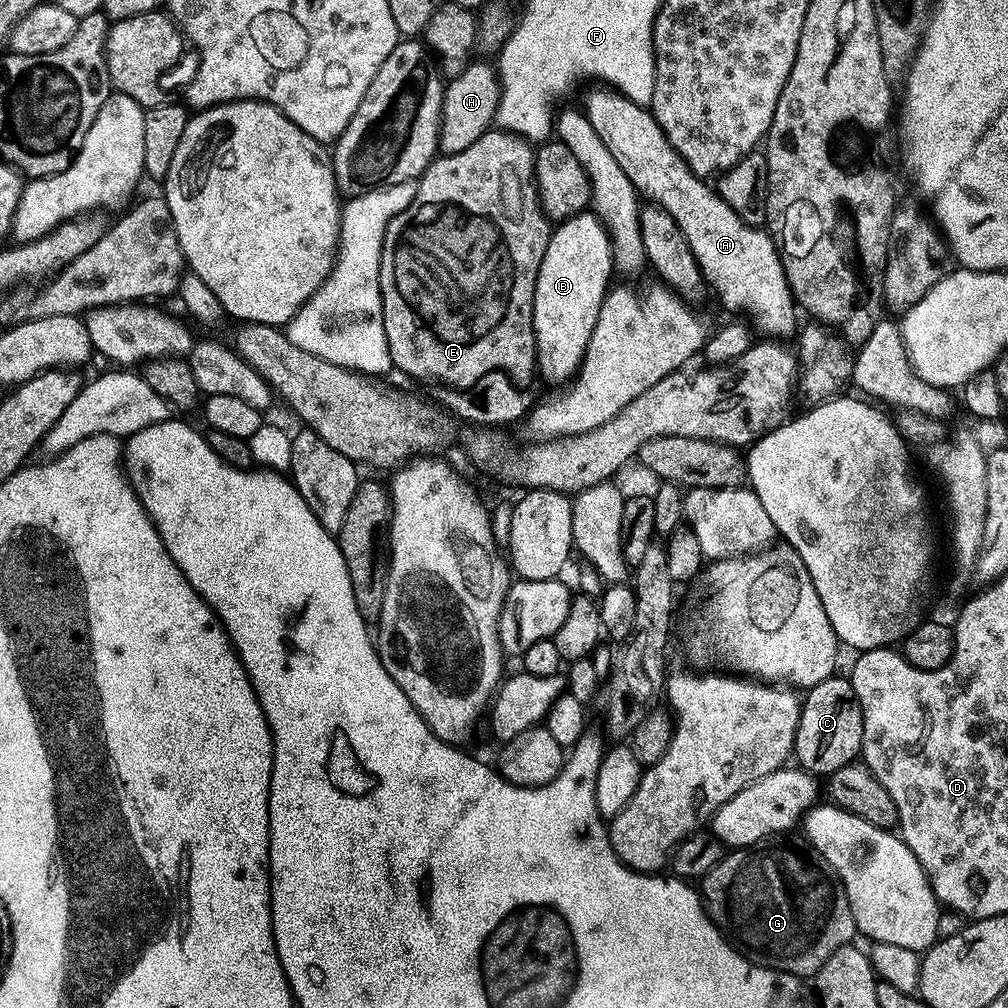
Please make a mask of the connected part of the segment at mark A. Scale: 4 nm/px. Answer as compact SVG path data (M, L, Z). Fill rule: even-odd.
M596 86L596 89L585 98L582 103L582 111L588 117L590 126L602 138L606 150L614 154L614 162L626 170L626 178L636 187L641 197L647 198L651 203L659 204L678 222L690 250L700 267L700 273L709 285L716 287L716 296L732 312L745 312L756 319L754 328L764 338L784 338L797 331L796 312L798 305L792 297L792 291L788 285L788 279L784 273L784 261L780 255L780 249L773 237L763 227L748 224L724 199L719 191L712 188L707 179L695 176L686 166L686 162L674 150L674 146L668 140L668 136L660 129L658 122L652 117L647 107L635 104L633 100L623 96L622 93L608 86Z

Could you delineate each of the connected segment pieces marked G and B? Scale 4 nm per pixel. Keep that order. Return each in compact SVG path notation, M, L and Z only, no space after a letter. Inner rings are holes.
M776 838L771 842L754 844L750 848L729 851L699 881L698 888L717 928L732 922L734 934L726 937L729 944L753 964L772 968L775 972L789 972L801 978L815 977L830 954L842 946L853 943L858 933L854 914L850 910L848 895L844 891L832 893L834 873L826 858L807 842L799 844L792 838Z
M585 210L576 216L559 221L555 225L552 237L548 239L546 254L538 270L534 286L534 334L536 335L536 368L548 384L564 386L575 377L584 361L584 351L590 342L590 334L598 322L600 307L604 297L610 291L608 279L614 276L612 242L608 239L608 230L591 211Z

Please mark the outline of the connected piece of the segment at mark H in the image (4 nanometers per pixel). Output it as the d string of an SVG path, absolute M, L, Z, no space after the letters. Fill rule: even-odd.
M486 61L469 62L459 69L453 80L447 81L444 89L444 105L440 115L440 146L443 155L458 154L478 138L482 138L493 127L498 102L500 101L500 73Z

